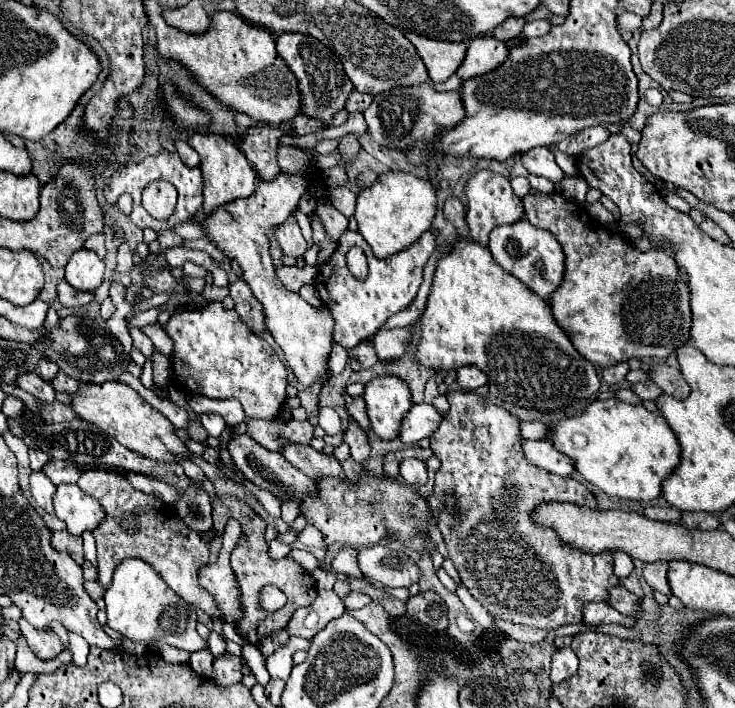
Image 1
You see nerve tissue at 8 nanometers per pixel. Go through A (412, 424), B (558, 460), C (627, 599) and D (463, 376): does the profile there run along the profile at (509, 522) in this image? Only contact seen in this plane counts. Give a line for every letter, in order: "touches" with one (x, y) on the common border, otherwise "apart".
A: touches (438, 426)
B: touches (539, 466)
C: touches (609, 590)
D: touches (469, 390)

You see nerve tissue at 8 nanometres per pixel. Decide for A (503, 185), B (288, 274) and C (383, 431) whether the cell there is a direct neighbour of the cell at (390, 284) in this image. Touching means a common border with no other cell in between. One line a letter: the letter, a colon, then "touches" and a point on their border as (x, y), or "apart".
A: apart
B: touches (315, 276)
C: apart

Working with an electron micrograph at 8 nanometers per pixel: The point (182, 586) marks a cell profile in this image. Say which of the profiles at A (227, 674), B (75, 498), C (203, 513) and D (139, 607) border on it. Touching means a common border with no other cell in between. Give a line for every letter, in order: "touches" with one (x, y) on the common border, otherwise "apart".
A: apart
B: touches (96, 500)
C: touches (185, 522)
D: touches (158, 574)

